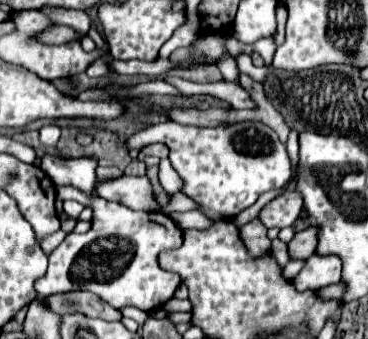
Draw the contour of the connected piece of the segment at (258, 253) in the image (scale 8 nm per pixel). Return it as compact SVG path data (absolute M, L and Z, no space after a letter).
M255 218L249 224L245 224L239 230L239 236L243 238L243 246L249 250L253 258L261 258L271 250L271 240L267 238L267 228Z

